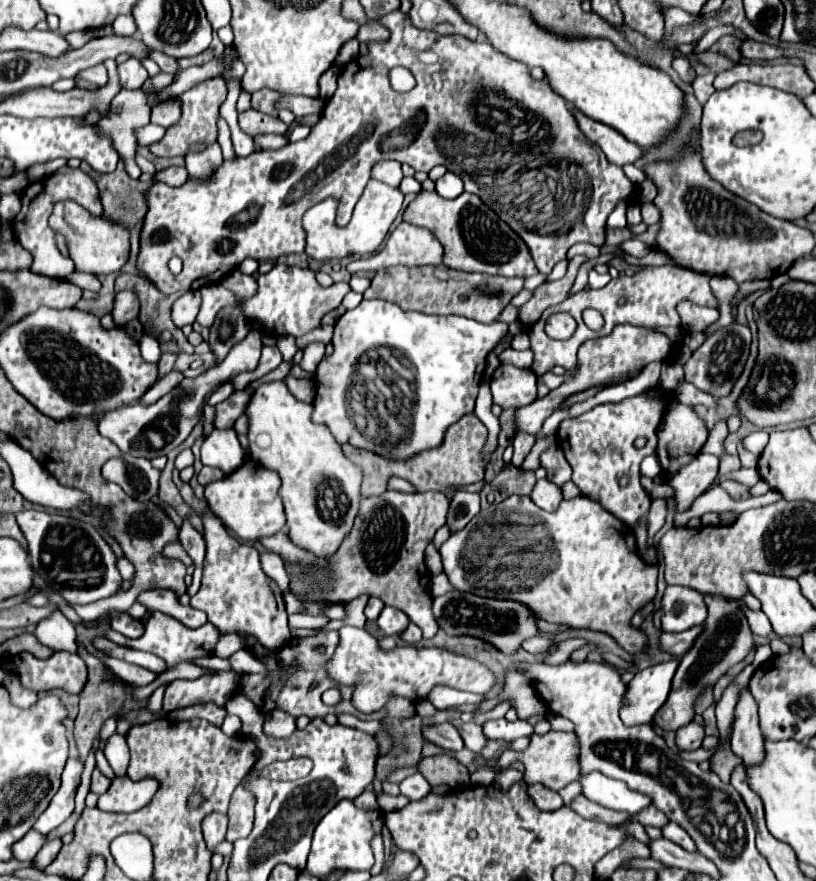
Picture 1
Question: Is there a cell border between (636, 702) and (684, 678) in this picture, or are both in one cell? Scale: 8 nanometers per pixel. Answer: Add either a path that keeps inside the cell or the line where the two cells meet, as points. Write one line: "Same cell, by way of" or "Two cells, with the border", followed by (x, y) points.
Two cells, with the border (653, 723), (655, 715), (665, 704), (668, 696), (670, 696), (672, 680), (679, 666), (680, 658)

